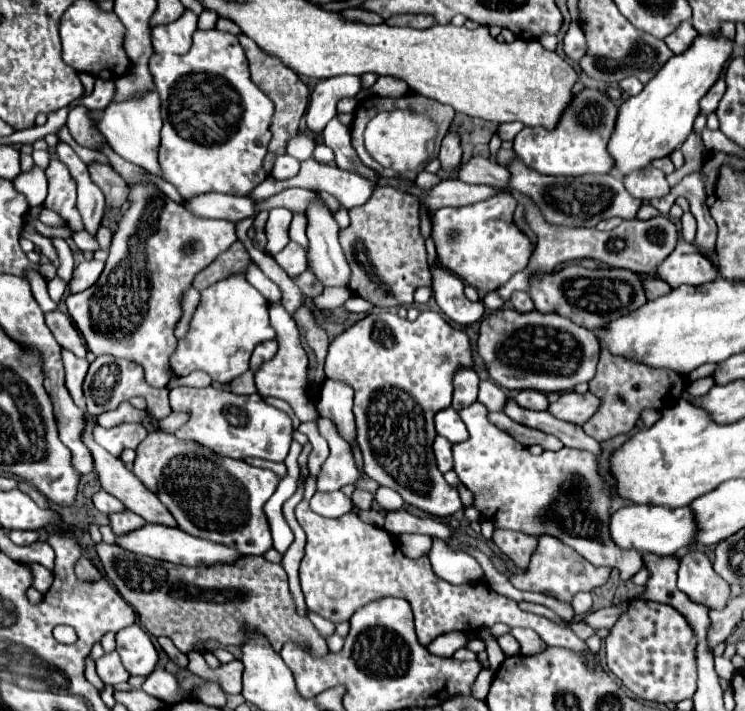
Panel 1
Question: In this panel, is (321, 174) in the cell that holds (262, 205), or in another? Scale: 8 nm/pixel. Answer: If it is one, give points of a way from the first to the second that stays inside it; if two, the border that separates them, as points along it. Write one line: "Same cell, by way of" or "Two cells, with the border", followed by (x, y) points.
Two cells, with the border (256, 202), (259, 201), (259, 199), (271, 197), (272, 194), (278, 193), (280, 190), (288, 189), (291, 187), (300, 187), (314, 191)

